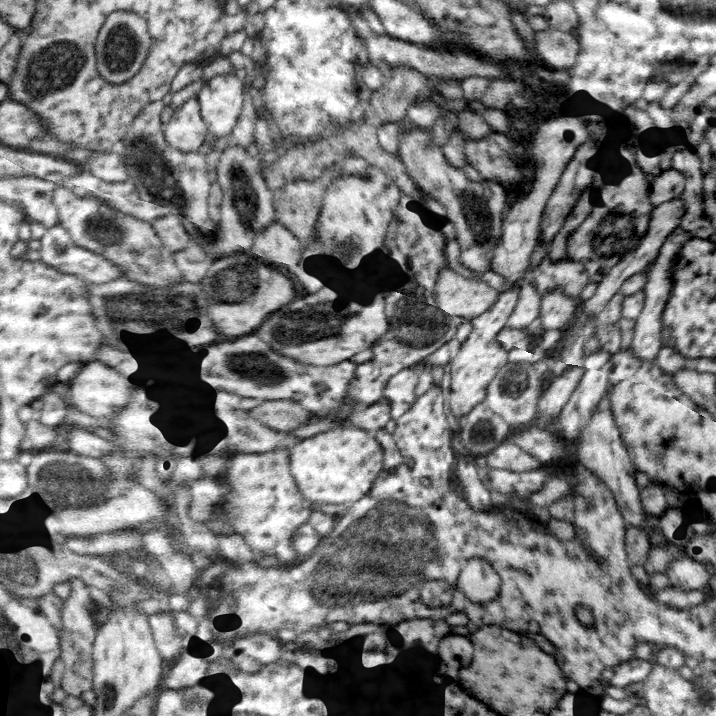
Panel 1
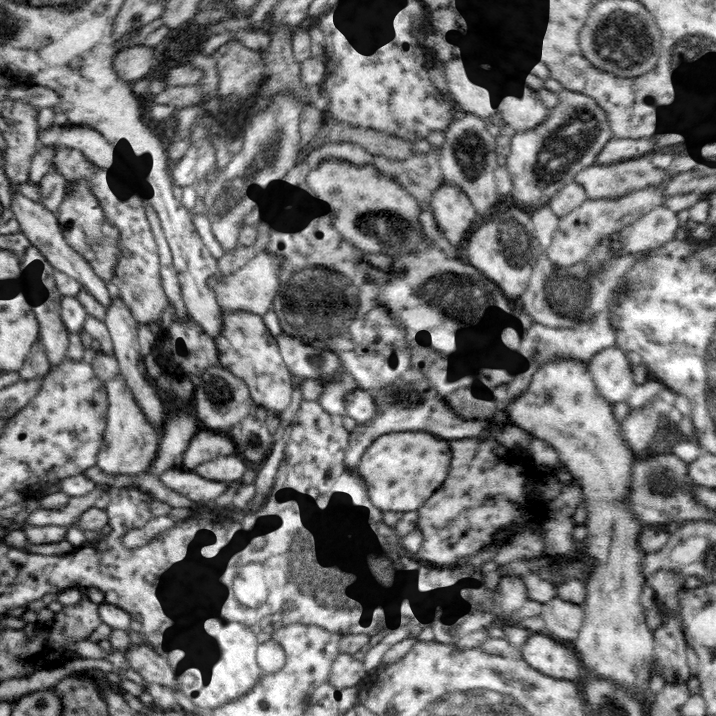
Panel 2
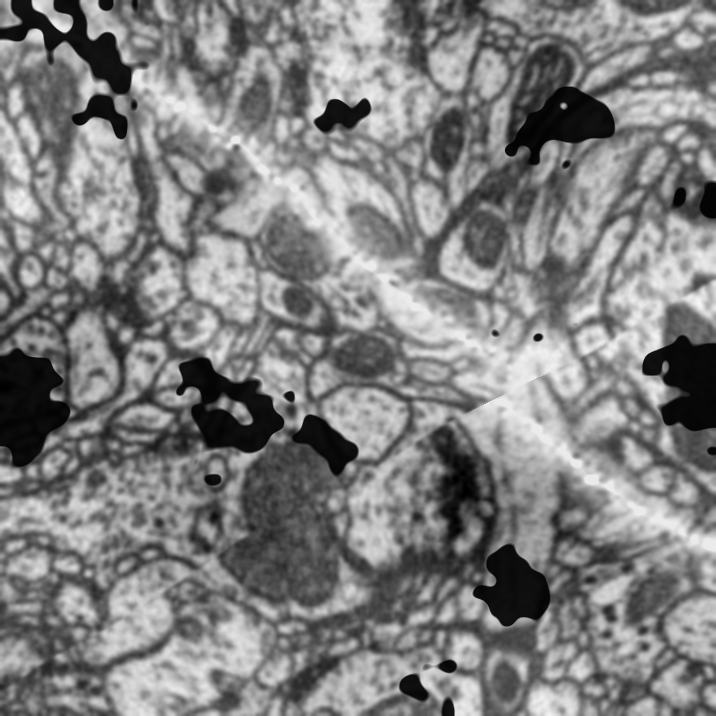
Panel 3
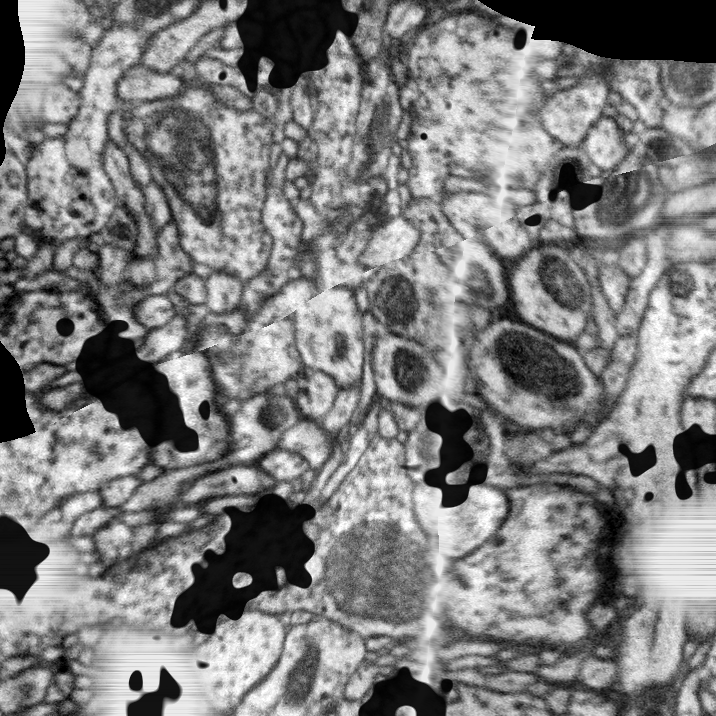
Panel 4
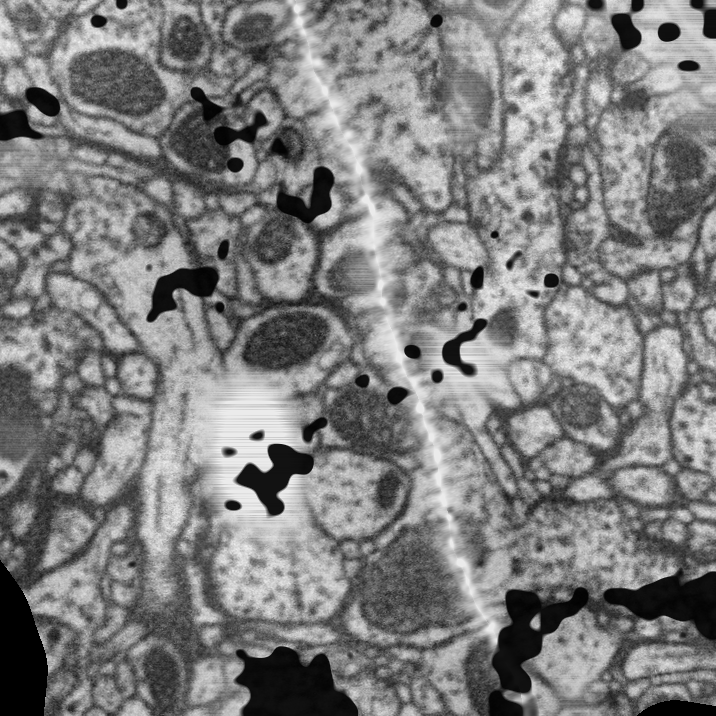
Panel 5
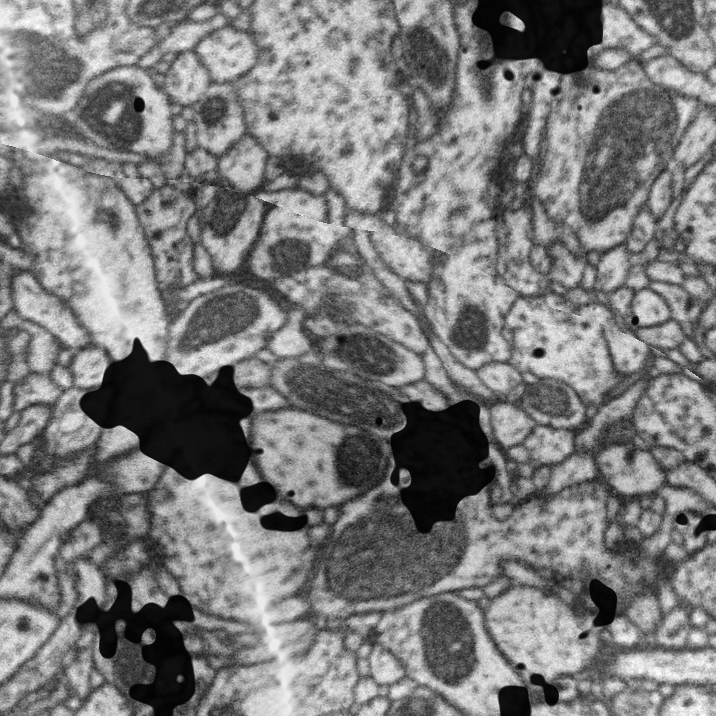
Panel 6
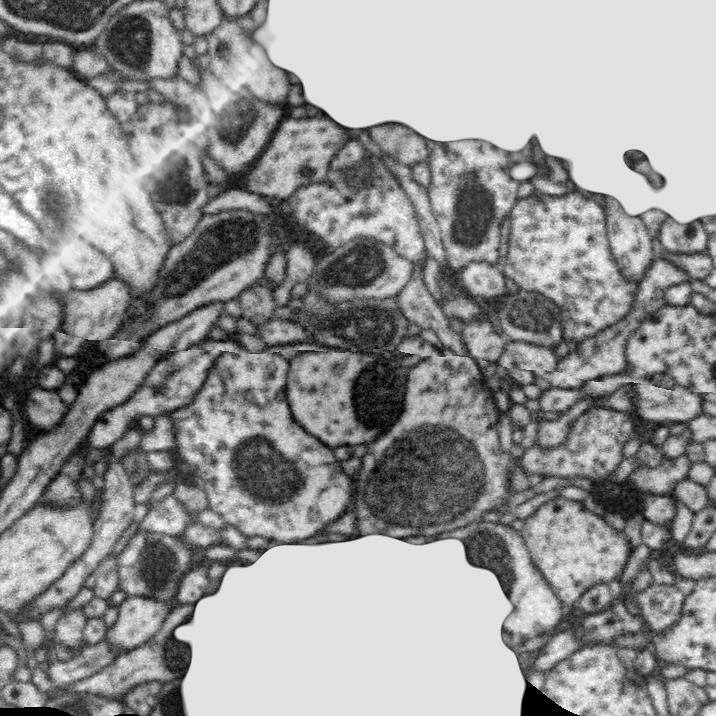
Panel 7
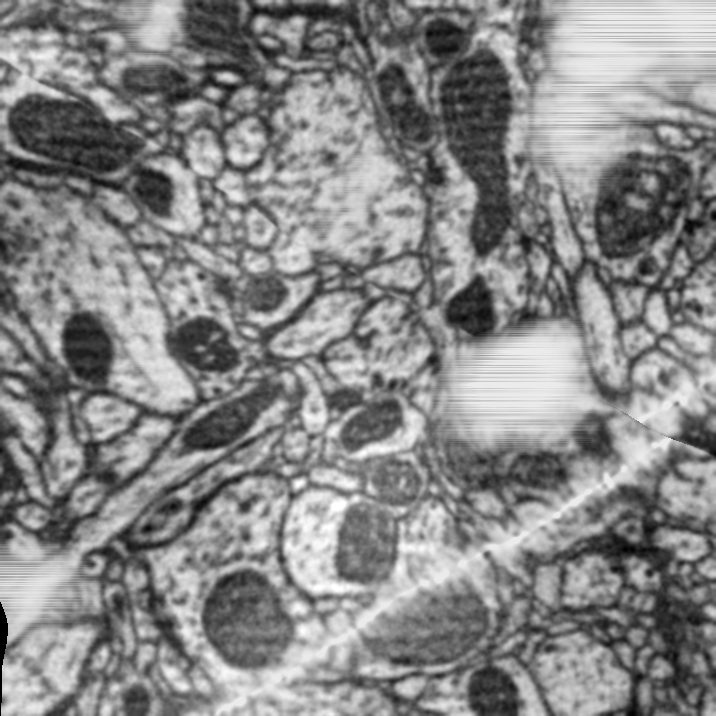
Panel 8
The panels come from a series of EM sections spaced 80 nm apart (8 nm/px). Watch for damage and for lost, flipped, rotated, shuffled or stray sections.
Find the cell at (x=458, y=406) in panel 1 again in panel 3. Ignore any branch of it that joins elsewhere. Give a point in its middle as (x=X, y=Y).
(x=220, y=272)

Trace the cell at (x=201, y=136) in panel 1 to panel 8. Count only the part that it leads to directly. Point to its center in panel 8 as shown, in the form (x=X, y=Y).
(x=204, y=153)

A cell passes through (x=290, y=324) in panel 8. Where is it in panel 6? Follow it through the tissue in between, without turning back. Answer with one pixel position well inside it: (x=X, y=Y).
(x=293, y=237)

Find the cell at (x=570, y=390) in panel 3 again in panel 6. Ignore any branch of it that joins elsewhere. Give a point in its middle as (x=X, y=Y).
(x=93, y=371)

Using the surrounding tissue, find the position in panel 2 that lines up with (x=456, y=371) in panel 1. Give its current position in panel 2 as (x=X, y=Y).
(x=280, y=372)

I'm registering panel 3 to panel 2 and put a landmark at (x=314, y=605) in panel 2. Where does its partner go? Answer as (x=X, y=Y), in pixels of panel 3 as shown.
(x=244, y=583)

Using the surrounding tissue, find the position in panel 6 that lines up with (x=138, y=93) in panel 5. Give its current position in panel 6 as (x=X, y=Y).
(x=42, y=70)

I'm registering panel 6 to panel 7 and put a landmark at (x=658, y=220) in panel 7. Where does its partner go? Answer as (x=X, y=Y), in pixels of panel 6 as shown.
(x=626, y=299)

